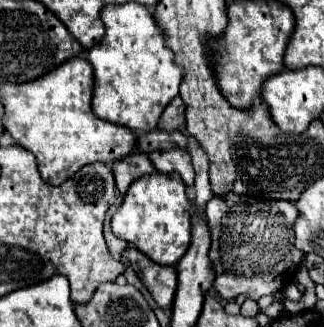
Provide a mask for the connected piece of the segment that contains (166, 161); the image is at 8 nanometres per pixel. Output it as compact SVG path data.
M167 149L167 151L153 151L149 153L149 159L153 161L155 169L161 173L177 171L181 179L185 181L187 187L193 187L193 165L191 165L191 155L185 149Z

